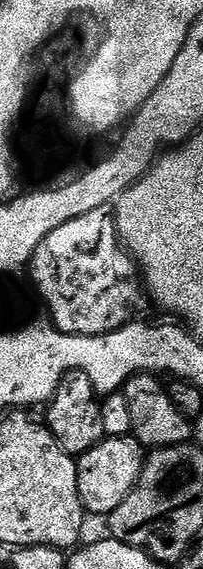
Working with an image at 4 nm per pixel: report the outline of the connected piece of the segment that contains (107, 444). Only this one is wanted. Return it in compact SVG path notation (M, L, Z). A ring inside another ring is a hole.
M107 437L94 445L76 464L77 491L88 514L103 513L110 515L125 500L131 490L139 484L139 475L144 472L143 456L145 450L134 437Z

